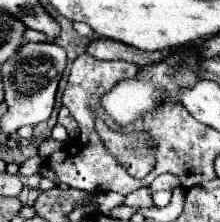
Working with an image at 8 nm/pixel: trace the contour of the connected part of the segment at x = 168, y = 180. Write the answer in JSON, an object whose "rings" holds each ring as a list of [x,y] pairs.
{"rings":[[[165,173],[165,175],[159,175],[155,181],[153,181],[153,185],[151,185],[151,195],[153,193],[157,193],[157,191],[163,191],[163,189],[167,189],[167,191],[171,191],[171,189],[175,189],[175,187],[179,187],[179,179],[177,177],[173,177],[171,173]]]}

